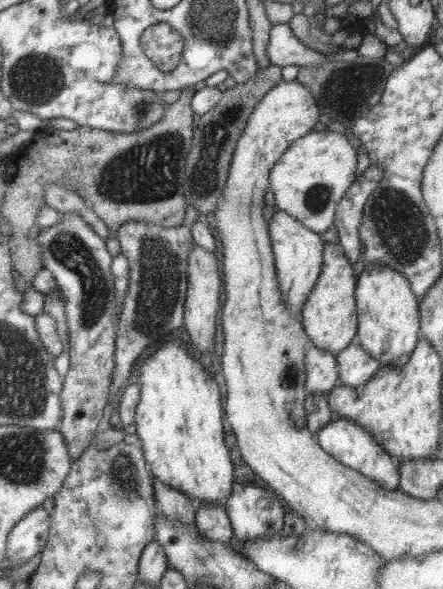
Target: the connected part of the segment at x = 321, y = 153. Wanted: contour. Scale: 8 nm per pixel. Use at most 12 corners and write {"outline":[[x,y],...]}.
{"outline":[[338,132],[292,142],[268,174],[278,211],[333,226],[356,175]]}

